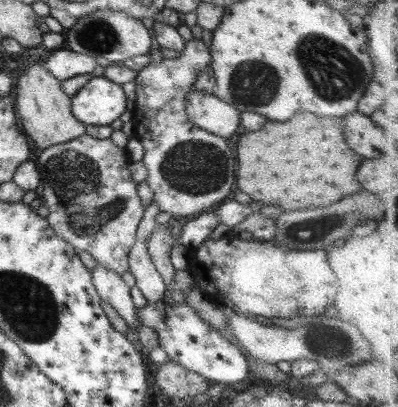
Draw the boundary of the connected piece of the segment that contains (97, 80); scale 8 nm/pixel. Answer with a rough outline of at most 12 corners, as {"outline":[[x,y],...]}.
{"outline":[[97,73],[72,97],[85,125],[110,125],[127,109],[121,85]]}

